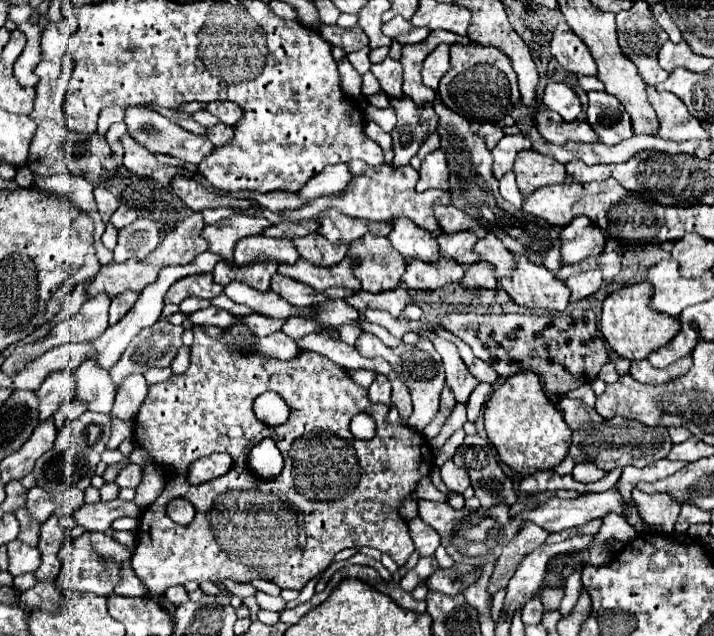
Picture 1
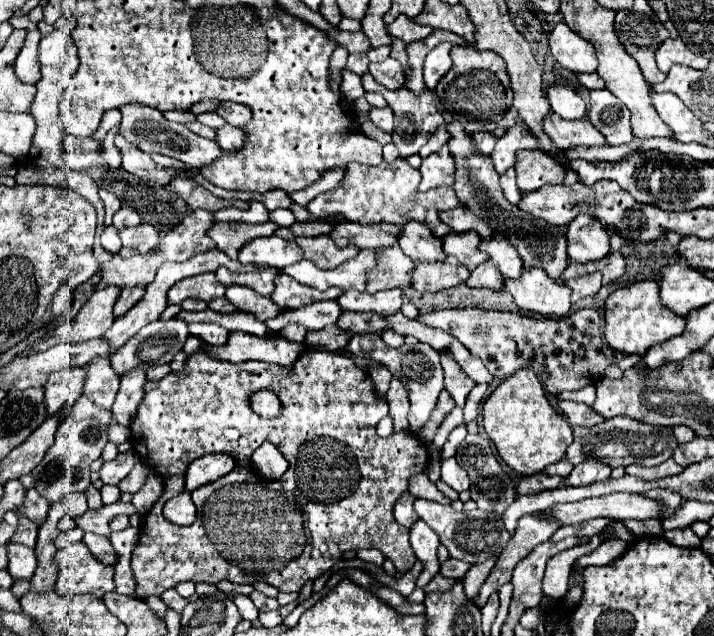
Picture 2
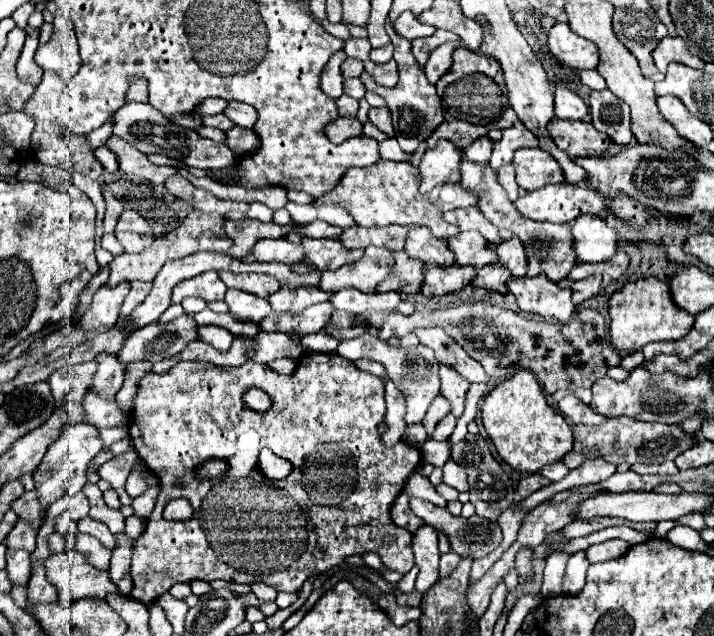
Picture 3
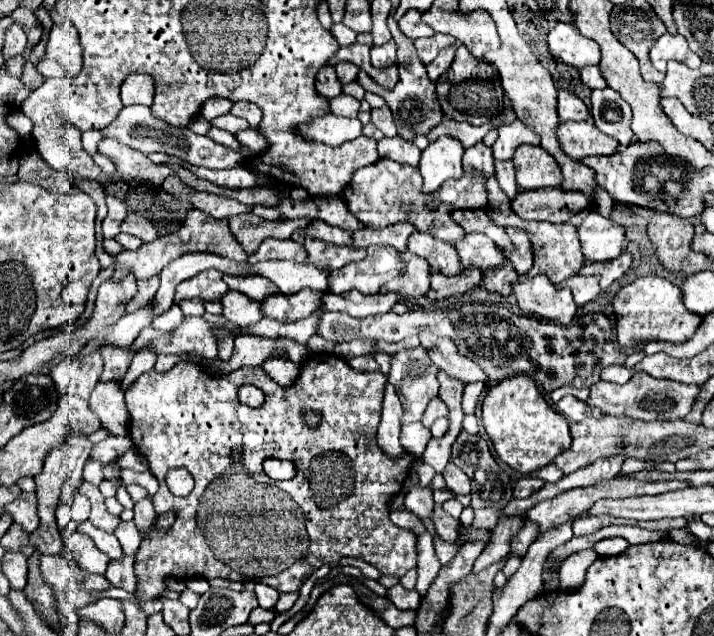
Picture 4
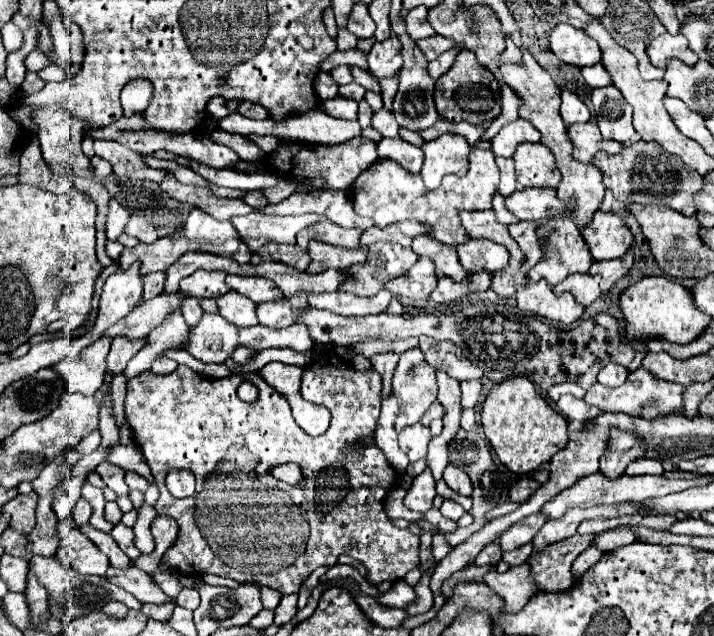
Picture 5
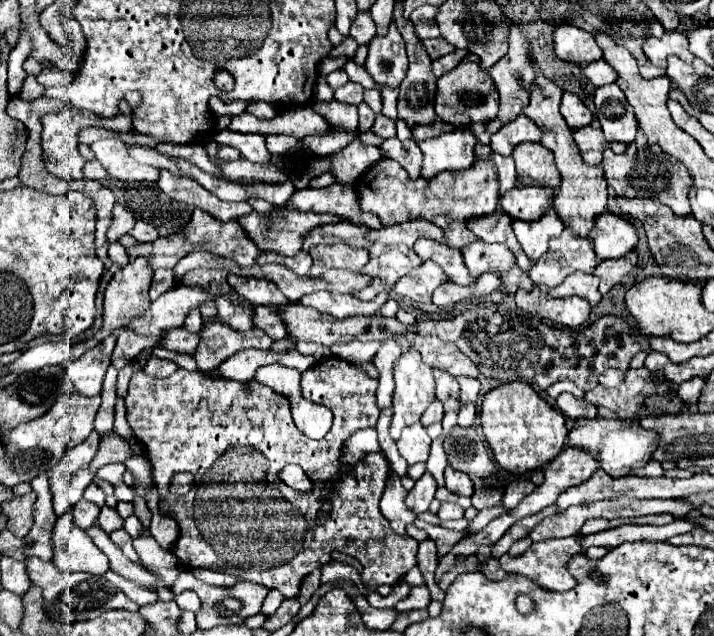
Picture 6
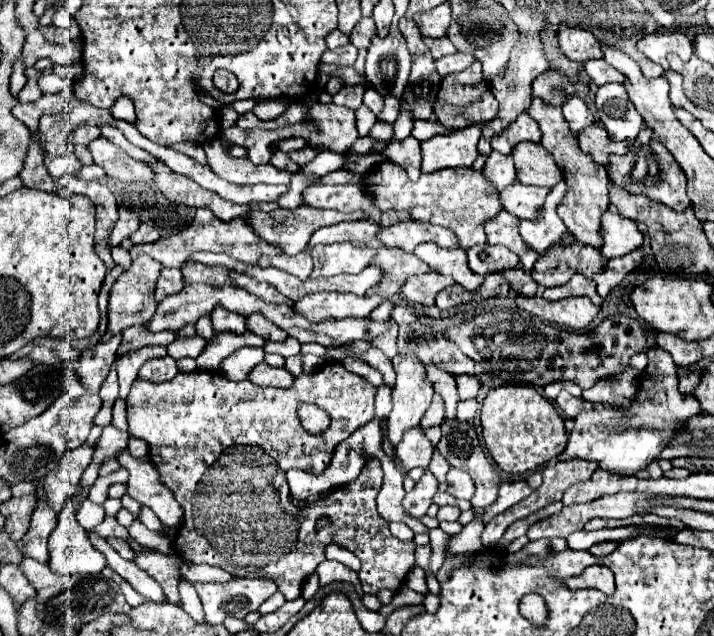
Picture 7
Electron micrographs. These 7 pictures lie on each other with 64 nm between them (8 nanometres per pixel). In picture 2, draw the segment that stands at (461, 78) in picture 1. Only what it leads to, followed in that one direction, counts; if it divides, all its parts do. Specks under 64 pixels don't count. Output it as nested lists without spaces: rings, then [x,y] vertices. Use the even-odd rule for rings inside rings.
[[[454,46],[452,48],[452,68],[436,86],[436,94],[446,112],[460,116],[470,122],[500,122],[502,116],[512,108],[514,92],[510,88],[510,74],[502,56],[488,50],[478,50],[474,46]]]

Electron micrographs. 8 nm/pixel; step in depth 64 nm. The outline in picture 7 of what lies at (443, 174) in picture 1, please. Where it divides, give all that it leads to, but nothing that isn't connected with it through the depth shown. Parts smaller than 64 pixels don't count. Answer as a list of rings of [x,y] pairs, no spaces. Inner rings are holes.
[[[466,126],[422,142],[422,172],[430,174],[442,168],[470,168],[478,156],[478,138],[480,126]]]

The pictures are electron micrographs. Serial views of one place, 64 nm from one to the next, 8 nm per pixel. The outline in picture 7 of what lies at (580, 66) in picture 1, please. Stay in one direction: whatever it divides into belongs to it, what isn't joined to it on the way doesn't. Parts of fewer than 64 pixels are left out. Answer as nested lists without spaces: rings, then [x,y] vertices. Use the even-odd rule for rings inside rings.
[[[560,24],[558,28],[558,42],[560,50],[568,60],[574,62],[586,62],[594,58],[602,58],[600,42],[594,38],[592,32],[586,32],[582,28],[570,28]]]

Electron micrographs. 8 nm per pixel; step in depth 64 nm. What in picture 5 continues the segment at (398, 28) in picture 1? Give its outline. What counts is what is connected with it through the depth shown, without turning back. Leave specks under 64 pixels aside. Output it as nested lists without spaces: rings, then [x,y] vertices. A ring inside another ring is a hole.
[[[418,6],[418,8],[414,8],[414,10],[410,10],[410,12],[406,14],[406,18],[404,18],[404,22],[406,22],[406,32],[410,34],[412,40],[430,38],[430,36],[436,34],[434,28],[430,28],[430,24],[428,24],[428,20],[426,20],[426,12],[428,12],[428,8]]]

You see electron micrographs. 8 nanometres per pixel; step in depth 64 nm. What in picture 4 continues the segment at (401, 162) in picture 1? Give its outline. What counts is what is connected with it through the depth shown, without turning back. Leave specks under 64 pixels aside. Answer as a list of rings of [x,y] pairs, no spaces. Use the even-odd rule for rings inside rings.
[[[388,18],[388,28],[392,32],[392,38],[398,46],[398,72],[400,72],[400,80],[396,84],[394,90],[386,90],[384,92],[384,100],[388,104],[388,108],[392,110],[394,114],[394,122],[396,122],[396,128],[398,128],[398,136],[406,142],[412,142],[416,134],[428,134],[434,126],[438,126],[444,118],[442,114],[442,108],[438,104],[438,96],[436,96],[436,86],[430,82],[428,74],[426,74],[426,66],[418,60],[416,52],[414,52],[414,44],[410,38],[406,38],[396,20],[394,18]]]

